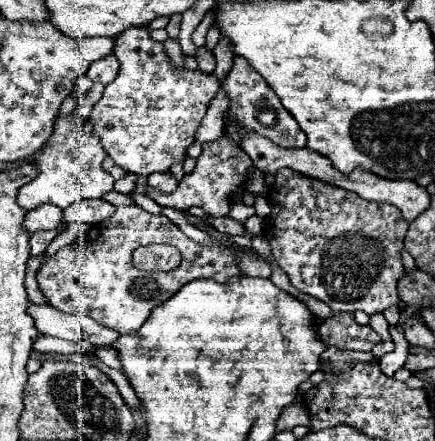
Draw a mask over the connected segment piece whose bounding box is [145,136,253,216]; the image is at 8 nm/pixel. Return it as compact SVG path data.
M221 136L215 142L203 144L203 152L197 158L195 170L191 174L187 174L179 182L179 186L177 186L177 190L173 194L165 196L165 194L155 192L151 188L147 188L145 194L149 198L153 198L161 206L171 206L171 208L177 208L177 210L187 210L191 206L199 206L205 212L209 212L211 216L227 216L229 214L229 204L231 204L229 194L243 186L245 174L249 172L251 166L253 164L251 164L249 156L245 156L245 152L241 152L241 148L237 144L233 144L225 136Z

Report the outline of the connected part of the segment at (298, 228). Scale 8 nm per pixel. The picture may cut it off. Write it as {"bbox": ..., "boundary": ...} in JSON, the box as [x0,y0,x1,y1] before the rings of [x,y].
{"bbox":[263,168,409,316],"boundary":[[[283,168],[275,174],[267,202],[271,206],[271,214],[263,220],[263,236],[271,246],[275,266],[289,276],[291,286],[327,302],[333,312],[353,314],[363,310],[373,316],[399,304],[397,284],[405,274],[401,250],[409,222],[397,208],[383,202],[361,200],[355,192],[345,192],[343,188],[325,184],[323,180],[313,180],[311,176],[297,174],[291,168]]]}

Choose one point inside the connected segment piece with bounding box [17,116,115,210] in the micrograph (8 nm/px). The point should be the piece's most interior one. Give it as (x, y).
(70, 169)

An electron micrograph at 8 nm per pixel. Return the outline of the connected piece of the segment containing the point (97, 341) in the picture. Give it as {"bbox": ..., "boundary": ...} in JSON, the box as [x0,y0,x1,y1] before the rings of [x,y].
{"bbox":[29,304,119,346],"boundary":[[[31,304],[29,314],[33,316],[37,330],[47,336],[57,336],[57,338],[71,340],[71,342],[89,340],[95,346],[111,346],[119,338],[119,332],[97,324],[89,316],[65,314],[53,306]]]}

